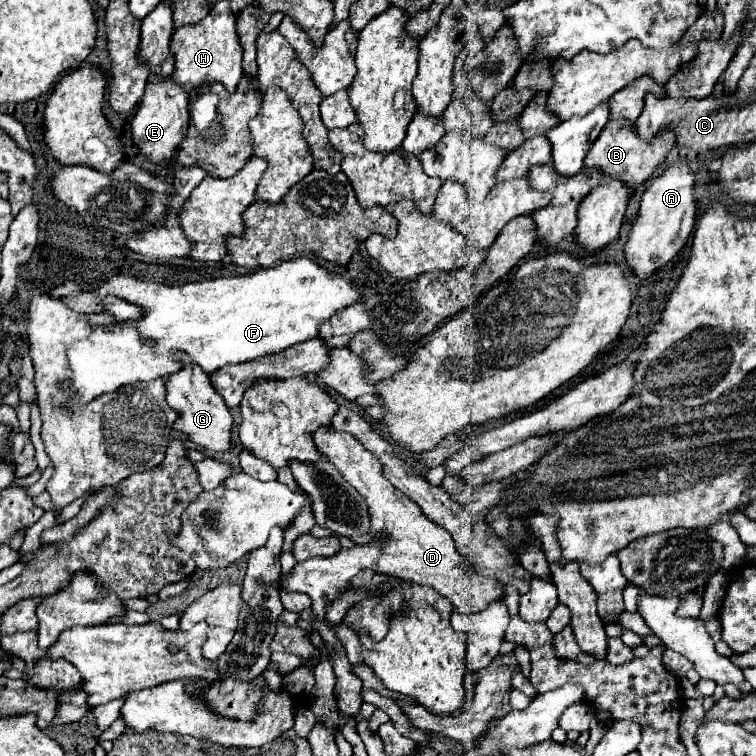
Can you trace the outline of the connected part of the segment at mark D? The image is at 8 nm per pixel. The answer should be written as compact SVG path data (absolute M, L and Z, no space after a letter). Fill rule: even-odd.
M318 429L314 433L314 443L318 451L336 465L340 475L356 491L360 491L364 501L368 501L368 533L378 535L368 545L356 545L354 549L340 549L336 555L330 557L306 559L304 563L296 563L290 575L280 575L278 579L280 591L298 591L306 593L312 599L312 609L316 613L316 621L312 625L320 631L326 643L340 645L340 641L334 637L334 631L330 629L330 623L324 619L324 607L348 589L348 583L354 575L366 569L418 585L432 585L440 595L448 597L452 601L452 609L460 613L482 611L488 603L504 597L504 589L496 579L486 579L480 573L466 573L462 569L462 563L466 565L466 561L456 551L452 535L440 525L426 519L422 509L384 477L380 461L370 451L366 451L362 443L358 443L348 433L338 433L334 429Z

